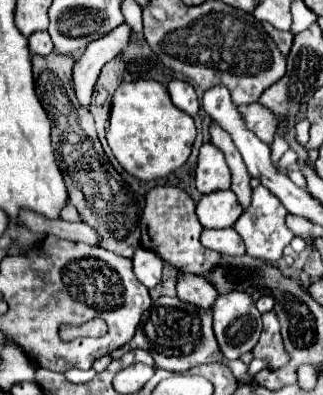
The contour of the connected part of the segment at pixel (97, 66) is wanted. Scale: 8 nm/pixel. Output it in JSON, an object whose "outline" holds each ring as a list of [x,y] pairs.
{"outline":[[[121,25],[115,31],[107,33],[105,37],[93,41],[85,53],[75,61],[73,67],[73,83],[75,83],[75,95],[83,109],[91,107],[91,95],[95,81],[99,77],[101,67],[119,55],[119,51],[129,43],[129,25]]]}

